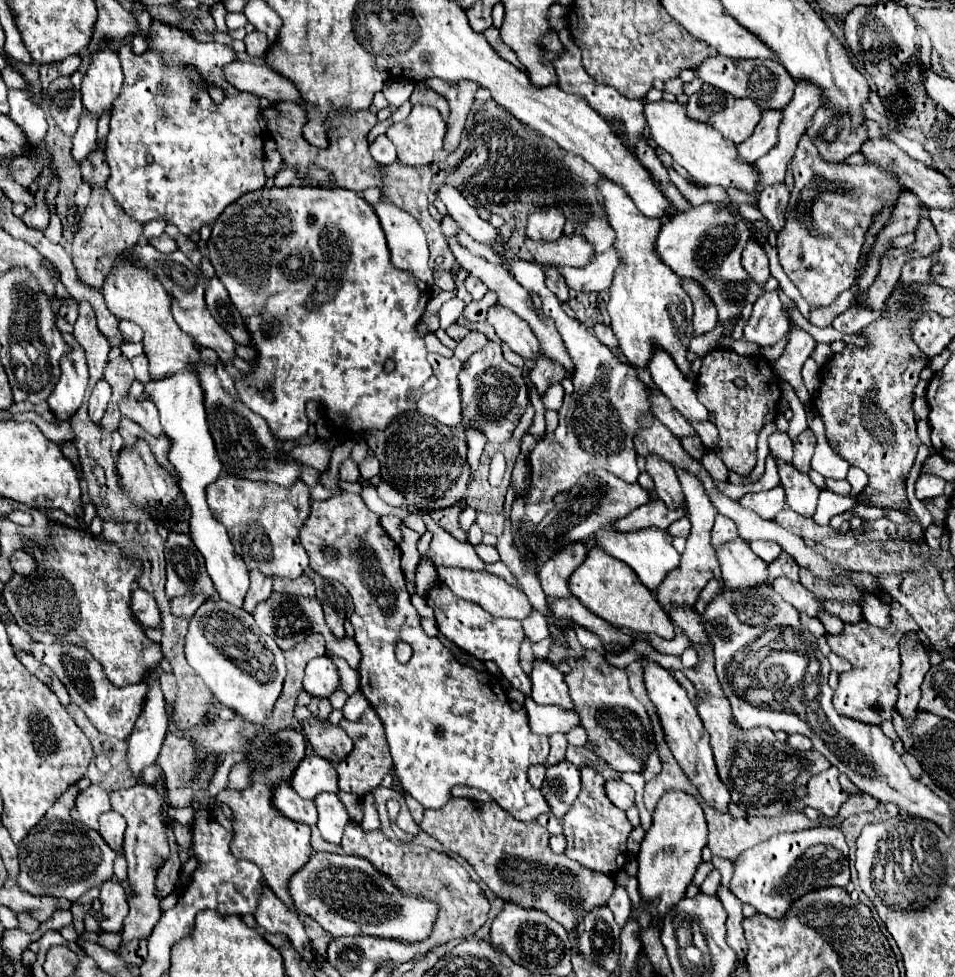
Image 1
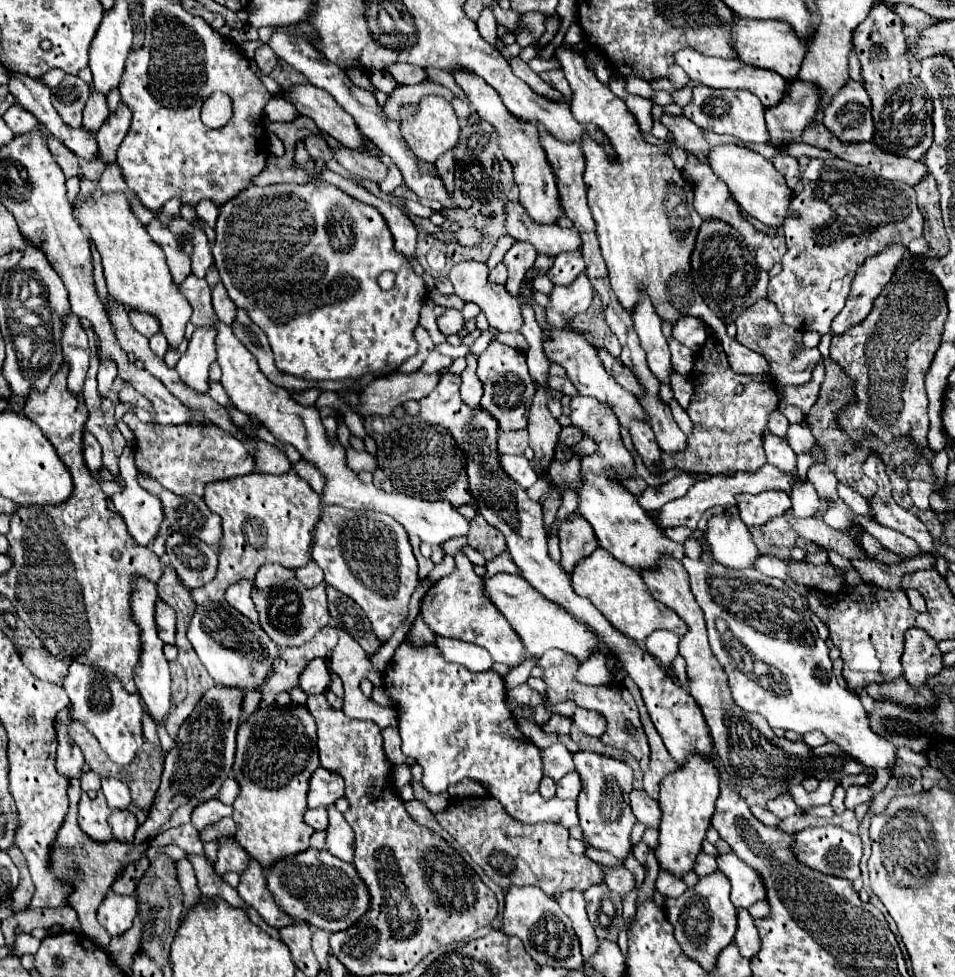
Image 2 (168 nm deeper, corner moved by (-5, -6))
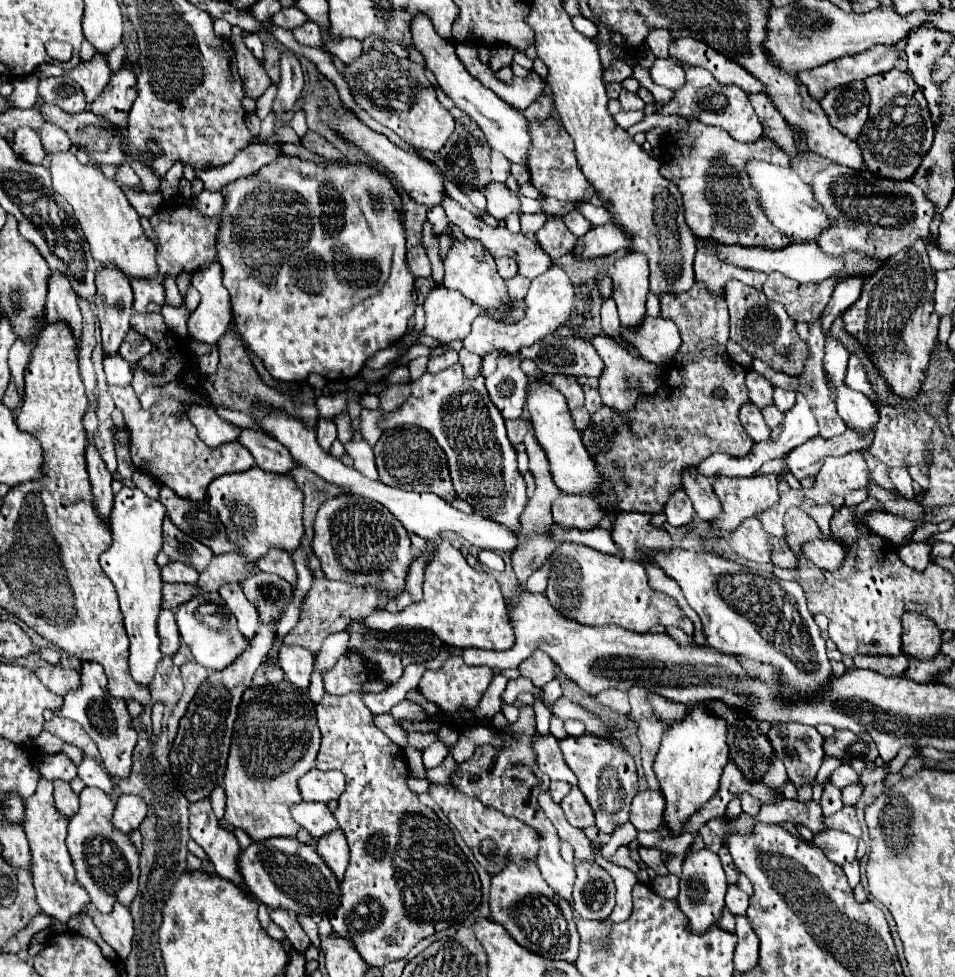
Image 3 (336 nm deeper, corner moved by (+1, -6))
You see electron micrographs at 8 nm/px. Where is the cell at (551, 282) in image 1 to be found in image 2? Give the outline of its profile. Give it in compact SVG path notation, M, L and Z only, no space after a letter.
M575 250L575 252L555 256L555 262L553 262L551 270L547 270L547 276L551 278L553 284L569 286L583 270L585 270L583 256L579 254L579 250Z

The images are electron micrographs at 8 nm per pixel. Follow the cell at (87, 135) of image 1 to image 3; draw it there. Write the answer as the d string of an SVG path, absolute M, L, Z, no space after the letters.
M95 54L91 62L83 62L83 64L75 66L73 70L69 70L69 78L73 78L83 88L87 106L91 106L97 100L97 96L105 90L105 86L109 84L111 74L109 74L107 60L97 58L97 54Z

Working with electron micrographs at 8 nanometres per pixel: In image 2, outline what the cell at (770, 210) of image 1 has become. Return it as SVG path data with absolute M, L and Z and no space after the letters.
M777 146L777 148L779 148L781 152L775 154L773 164L775 164L775 168L777 168L781 174L785 174L787 184L789 184L795 192L799 192L799 190L801 190L801 186L799 186L799 180L801 180L799 160L793 158L793 156L789 156L789 154L785 154L785 146Z

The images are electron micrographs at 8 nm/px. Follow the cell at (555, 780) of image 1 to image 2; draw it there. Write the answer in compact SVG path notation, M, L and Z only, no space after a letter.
M569 772L557 782L557 796L559 798L577 798L581 790L581 780L577 772Z

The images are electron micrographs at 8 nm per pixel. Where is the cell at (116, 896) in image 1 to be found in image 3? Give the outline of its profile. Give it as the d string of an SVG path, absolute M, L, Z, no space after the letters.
M117 902L113 906L113 912L93 914L93 922L101 930L105 942L119 954L121 960L127 958L131 952L131 938L133 938L133 918L129 914L129 908Z

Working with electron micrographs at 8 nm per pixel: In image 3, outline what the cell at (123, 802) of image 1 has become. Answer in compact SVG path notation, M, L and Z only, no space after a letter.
M85 758L81 762L81 766L77 768L77 774L79 774L79 778L87 786L95 786L95 788L101 788L105 794L113 794L113 782L111 782L111 778L107 776L107 772L95 760Z

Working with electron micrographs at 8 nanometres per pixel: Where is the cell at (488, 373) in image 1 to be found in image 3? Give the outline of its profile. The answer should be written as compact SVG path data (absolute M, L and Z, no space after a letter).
M491 350L483 356L481 374L491 402L505 420L515 420L523 414L529 398L529 378L521 370L519 354Z

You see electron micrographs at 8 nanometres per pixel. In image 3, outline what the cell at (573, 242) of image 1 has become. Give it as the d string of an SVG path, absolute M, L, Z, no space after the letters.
M493 182L487 186L487 212L503 224L513 212L521 212L521 202L505 184Z

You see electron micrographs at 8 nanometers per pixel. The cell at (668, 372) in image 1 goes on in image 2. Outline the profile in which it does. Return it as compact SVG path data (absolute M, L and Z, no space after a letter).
M643 294L643 298L639 298L639 302L635 304L635 310L631 312L631 318L633 318L635 332L641 340L641 346L647 352L647 362L649 362L653 374L659 378L659 382L669 384L669 376L673 370L671 354L669 354L667 340L661 332L661 320L659 320L651 300L647 298L647 294Z

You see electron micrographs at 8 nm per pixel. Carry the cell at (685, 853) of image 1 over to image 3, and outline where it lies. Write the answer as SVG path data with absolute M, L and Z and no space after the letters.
M703 704L691 706L683 722L665 730L655 758L655 776L665 798L663 824L673 836L681 836L685 822L701 810L719 790L719 780L727 764L727 724L705 710Z

